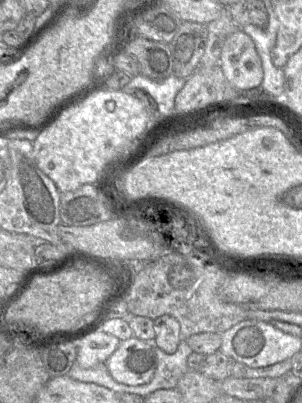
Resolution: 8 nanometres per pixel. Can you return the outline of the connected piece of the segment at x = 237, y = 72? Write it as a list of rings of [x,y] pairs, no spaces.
[[[243,30],[230,34],[225,40],[219,65],[236,89],[260,86],[263,80],[261,58],[253,39]]]

